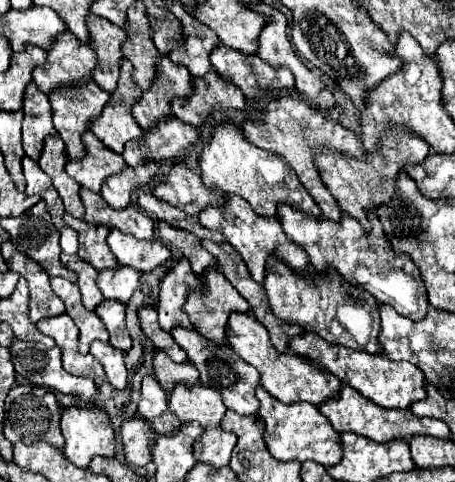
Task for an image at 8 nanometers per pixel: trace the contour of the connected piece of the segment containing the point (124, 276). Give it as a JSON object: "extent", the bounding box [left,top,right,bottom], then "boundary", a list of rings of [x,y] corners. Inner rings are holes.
{"extent":[97,267,141,303],"boundary":[[[129,267],[105,269],[105,271],[99,271],[97,287],[101,289],[105,299],[115,299],[115,301],[127,303],[139,285],[139,277],[141,277],[141,273],[137,273],[135,269],[129,269]]]}

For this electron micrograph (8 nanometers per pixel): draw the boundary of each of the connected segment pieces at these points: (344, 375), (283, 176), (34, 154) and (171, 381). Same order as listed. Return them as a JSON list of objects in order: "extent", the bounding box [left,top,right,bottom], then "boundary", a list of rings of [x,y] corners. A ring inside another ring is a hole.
[{"extent":[289,333,427,409],"boundary":[[[305,333],[305,337],[293,337],[293,341],[289,343],[289,349],[293,355],[317,363],[323,371],[335,375],[341,383],[353,385],[353,389],[357,389],[363,397],[371,399],[373,403],[385,409],[409,409],[411,403],[427,397],[427,391],[425,391],[427,381],[423,371],[417,369],[415,365],[409,365],[407,361],[389,361],[385,355],[373,357],[371,353],[365,353],[365,351],[333,345],[315,333]]]},{"extent":[199,123,321,219],"boundary":[[[223,123],[215,127],[213,135],[209,137],[209,143],[203,145],[199,153],[199,167],[201,179],[205,181],[205,187],[209,191],[221,191],[223,195],[243,197],[253,207],[255,213],[261,213],[261,217],[279,217],[277,207],[283,203],[315,219],[321,217],[321,209],[301,187],[297,175],[287,165],[287,161],[277,157],[275,153],[269,153],[249,143],[241,129],[233,123]]]},{"extent":[23,83,57,159],"boundary":[[[29,83],[29,91],[25,91],[25,105],[23,105],[23,149],[27,157],[39,159],[45,139],[57,135],[53,121],[51,121],[51,103],[45,93],[37,89],[35,83]]]},{"extent":[153,351,199,395],"boundary":[[[163,351],[155,353],[153,367],[155,367],[155,377],[157,377],[159,385],[163,387],[163,391],[167,395],[179,383],[183,383],[185,387],[193,387],[199,383],[199,373],[197,373],[193,363],[189,363],[189,361],[187,363],[175,363]]]}]

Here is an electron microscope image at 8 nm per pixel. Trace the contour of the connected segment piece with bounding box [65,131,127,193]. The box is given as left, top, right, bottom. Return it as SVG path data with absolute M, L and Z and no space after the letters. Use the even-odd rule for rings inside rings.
M85 133L83 137L87 155L83 161L69 161L65 171L83 187L99 193L101 185L111 177L121 173L127 165L119 153L113 153L95 133Z

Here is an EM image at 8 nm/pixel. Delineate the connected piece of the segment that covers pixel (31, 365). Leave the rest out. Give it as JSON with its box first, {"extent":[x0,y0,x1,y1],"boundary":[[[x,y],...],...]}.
{"extent":[9,339,99,401],"boundary":[[[15,339],[13,345],[9,347],[9,351],[11,351],[11,361],[15,365],[15,371],[21,377],[29,379],[33,385],[41,385],[41,387],[49,387],[49,389],[55,389],[55,391],[65,393],[65,395],[73,395],[79,401],[89,401],[91,397],[95,397],[99,393],[97,385],[93,381],[89,381],[87,377],[73,377],[73,375],[65,373],[63,363],[61,363],[61,351],[57,347],[45,349],[45,345],[41,345],[41,343]]]}

